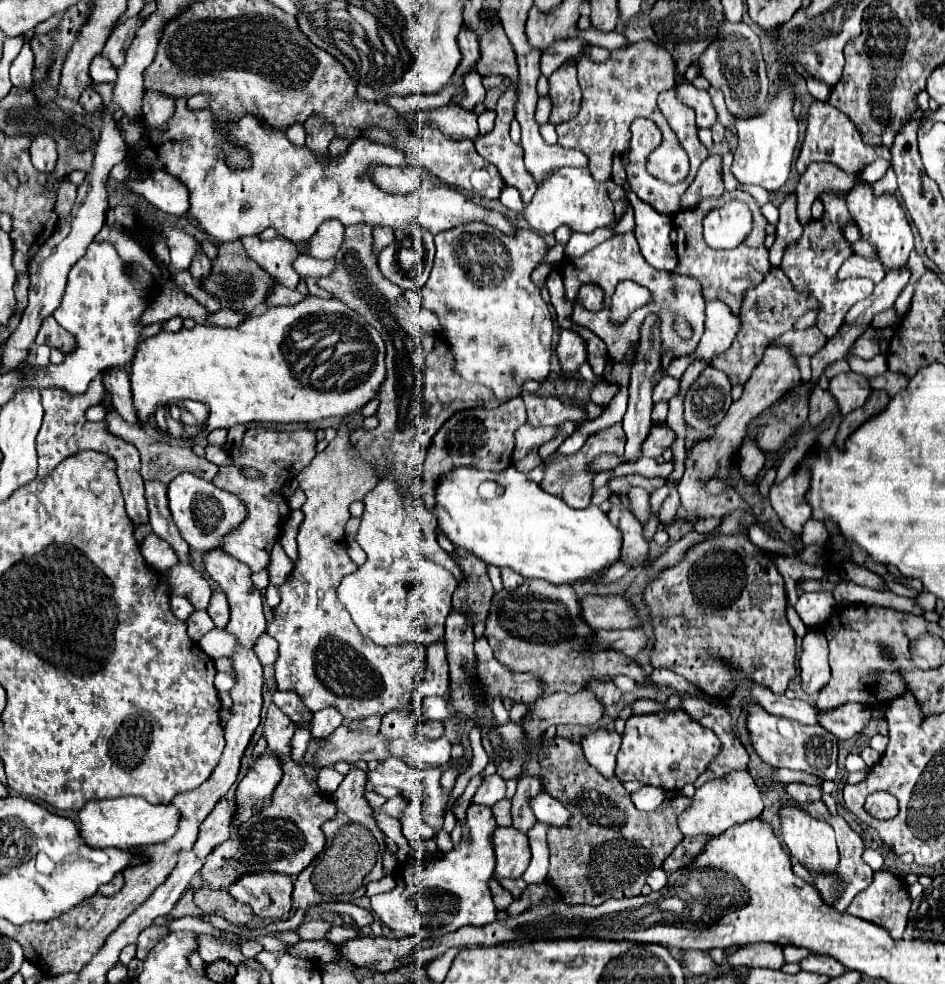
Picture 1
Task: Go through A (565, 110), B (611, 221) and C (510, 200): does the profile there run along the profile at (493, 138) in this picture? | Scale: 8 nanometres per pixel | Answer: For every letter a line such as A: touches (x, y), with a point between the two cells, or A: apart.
A: apart
B: touches (533, 195)
C: touches (518, 191)

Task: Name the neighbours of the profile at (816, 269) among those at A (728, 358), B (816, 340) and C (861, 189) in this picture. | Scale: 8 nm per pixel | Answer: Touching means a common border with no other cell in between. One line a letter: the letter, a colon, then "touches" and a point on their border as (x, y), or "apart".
A: touches (801, 292)
B: touches (821, 331)
C: touches (848, 210)

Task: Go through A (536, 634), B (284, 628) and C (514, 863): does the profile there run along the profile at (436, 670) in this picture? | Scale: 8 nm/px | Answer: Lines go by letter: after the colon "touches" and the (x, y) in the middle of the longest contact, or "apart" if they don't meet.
A: apart
B: touches (423, 669)
C: apart

